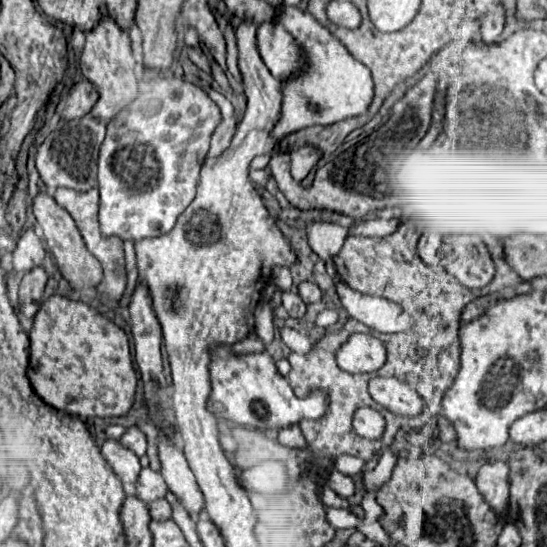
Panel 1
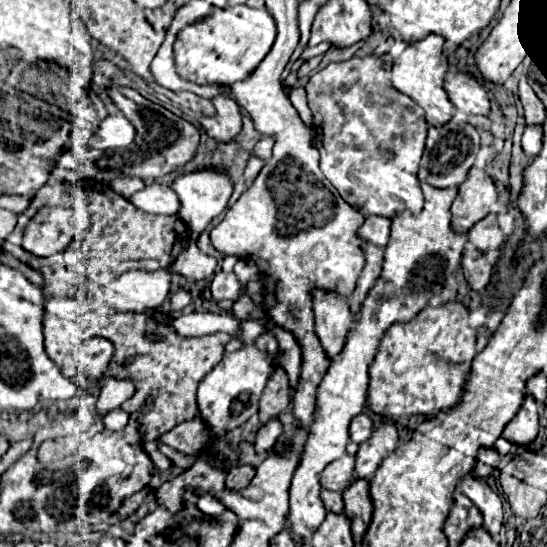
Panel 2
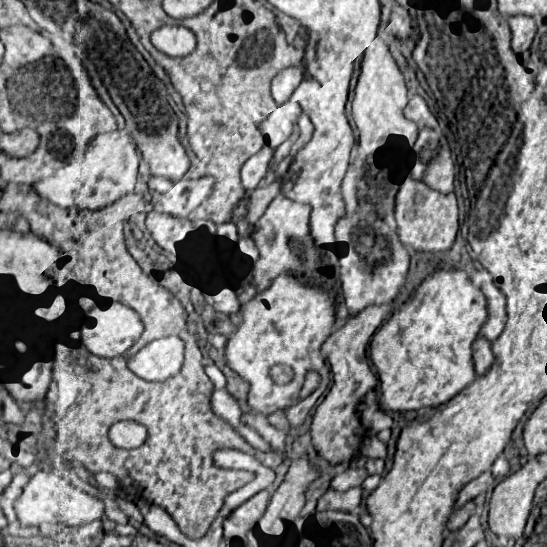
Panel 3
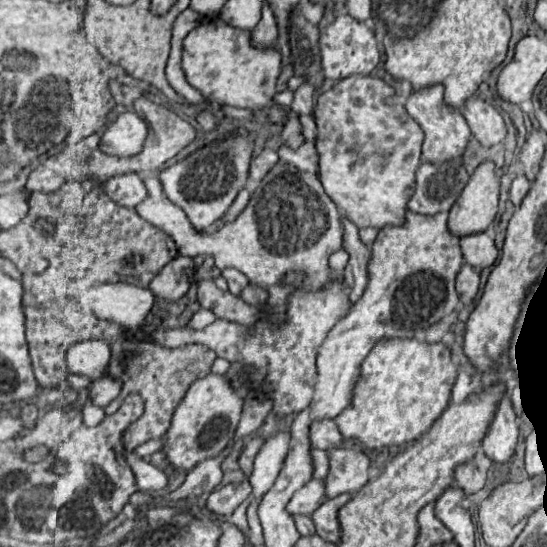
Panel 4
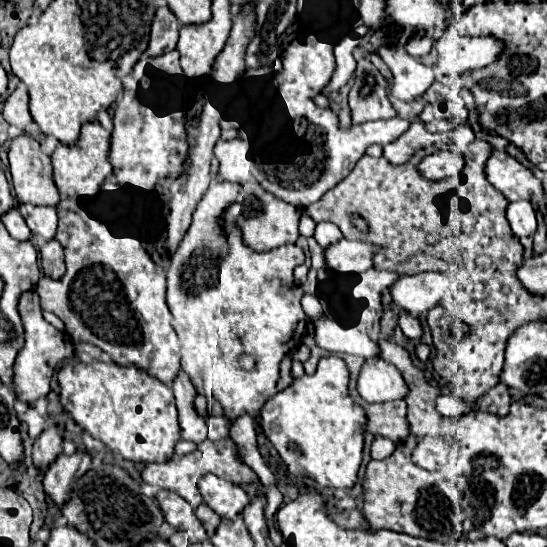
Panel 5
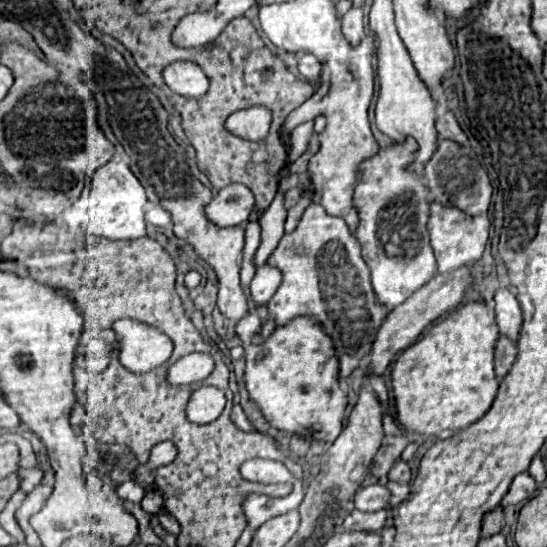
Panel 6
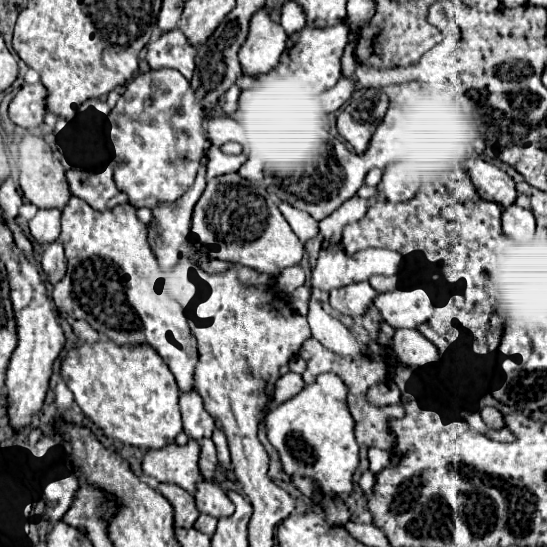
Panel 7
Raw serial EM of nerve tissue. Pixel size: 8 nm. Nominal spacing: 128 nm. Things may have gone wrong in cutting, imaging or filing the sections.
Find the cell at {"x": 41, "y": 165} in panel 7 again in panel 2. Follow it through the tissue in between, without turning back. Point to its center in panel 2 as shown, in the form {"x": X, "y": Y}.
{"x": 475, "y": 195}

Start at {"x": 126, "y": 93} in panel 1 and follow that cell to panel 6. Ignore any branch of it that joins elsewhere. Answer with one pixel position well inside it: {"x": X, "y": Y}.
{"x": 425, "y": 37}

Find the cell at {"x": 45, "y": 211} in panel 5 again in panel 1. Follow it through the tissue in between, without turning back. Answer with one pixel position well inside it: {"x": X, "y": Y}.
{"x": 30, "y": 253}

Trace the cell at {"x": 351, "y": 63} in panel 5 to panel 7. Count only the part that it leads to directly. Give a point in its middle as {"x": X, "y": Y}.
{"x": 326, "y": 103}

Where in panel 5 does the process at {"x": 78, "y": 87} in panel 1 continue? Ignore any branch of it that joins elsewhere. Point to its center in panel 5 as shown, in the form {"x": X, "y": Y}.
{"x": 17, "y": 112}

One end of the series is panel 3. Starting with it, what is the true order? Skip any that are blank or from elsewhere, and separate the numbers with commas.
3, 6, 1, 2, 4, 7, 5

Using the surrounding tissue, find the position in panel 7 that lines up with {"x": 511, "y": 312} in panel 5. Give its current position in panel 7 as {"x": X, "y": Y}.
{"x": 510, "y": 323}

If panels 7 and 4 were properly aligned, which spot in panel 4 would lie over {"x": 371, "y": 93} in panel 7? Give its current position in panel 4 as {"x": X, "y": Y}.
{"x": 158, "y": 90}

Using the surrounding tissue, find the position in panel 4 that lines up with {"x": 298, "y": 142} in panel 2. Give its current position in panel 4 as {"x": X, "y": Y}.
{"x": 295, "y": 160}

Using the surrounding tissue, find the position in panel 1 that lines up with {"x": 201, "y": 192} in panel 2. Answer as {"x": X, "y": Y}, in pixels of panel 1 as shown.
{"x": 319, "y": 214}

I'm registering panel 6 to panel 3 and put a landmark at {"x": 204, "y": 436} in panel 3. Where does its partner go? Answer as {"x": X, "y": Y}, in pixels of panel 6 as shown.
{"x": 233, "y": 451}

